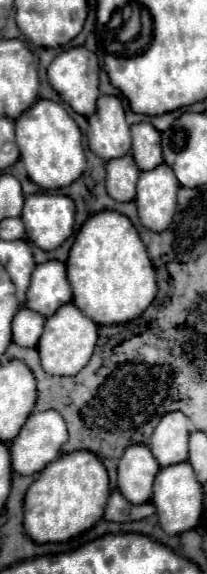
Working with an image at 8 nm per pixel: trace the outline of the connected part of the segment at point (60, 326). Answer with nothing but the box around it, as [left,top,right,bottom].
[38,303,98,375]

